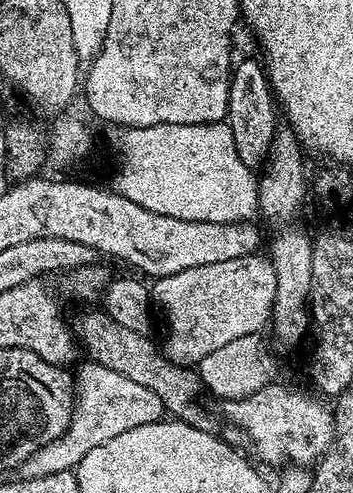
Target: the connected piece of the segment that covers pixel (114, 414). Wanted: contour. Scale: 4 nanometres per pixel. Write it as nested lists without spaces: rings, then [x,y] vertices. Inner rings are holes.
[[[98,363],[81,366],[73,388],[75,408],[69,427],[53,443],[41,447],[41,451],[37,451],[21,466],[23,477],[44,477],[74,470],[81,459],[93,451],[93,447],[101,447],[109,443],[109,439],[117,439],[117,435],[133,431],[133,427],[164,420],[163,404],[153,390],[141,387],[141,383],[133,383],[133,379],[117,371],[109,371]]]

